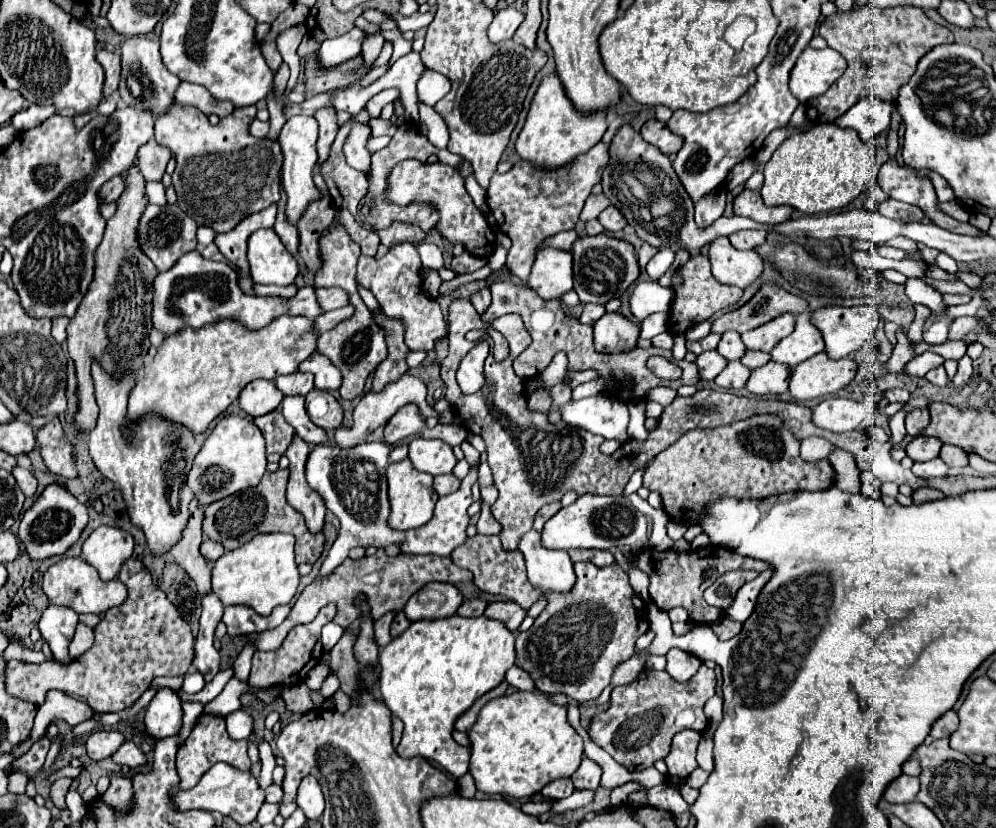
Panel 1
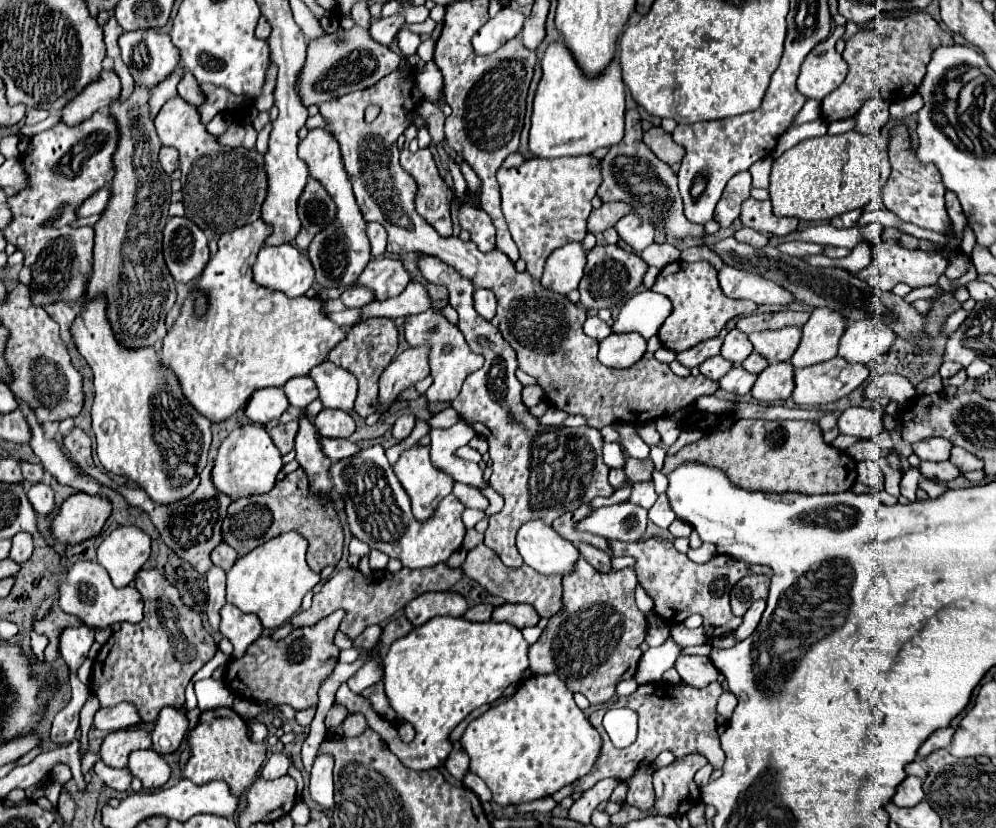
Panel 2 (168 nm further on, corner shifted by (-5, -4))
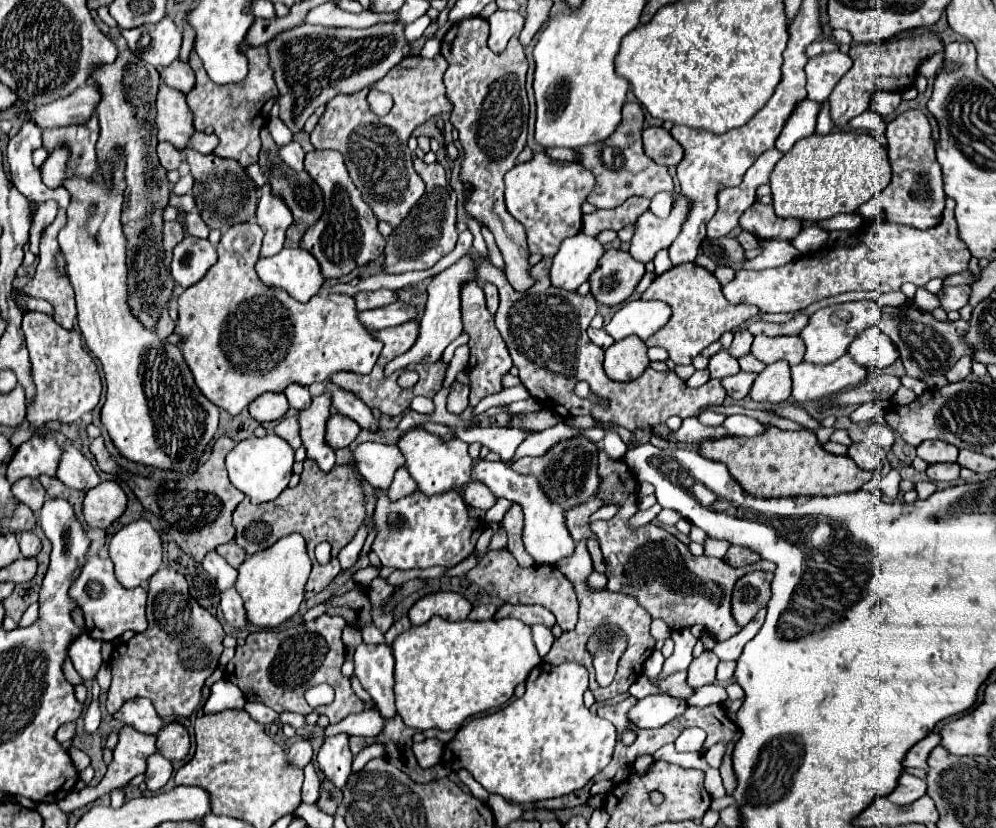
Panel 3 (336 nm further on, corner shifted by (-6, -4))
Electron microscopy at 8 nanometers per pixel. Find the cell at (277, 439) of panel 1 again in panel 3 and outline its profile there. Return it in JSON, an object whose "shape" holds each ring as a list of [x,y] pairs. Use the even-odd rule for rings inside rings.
{"shape":[[[283,417],[277,427],[275,427],[275,433],[279,437],[283,437],[293,449],[299,449],[301,447],[301,437],[299,437],[299,423],[297,423],[297,417]]]}

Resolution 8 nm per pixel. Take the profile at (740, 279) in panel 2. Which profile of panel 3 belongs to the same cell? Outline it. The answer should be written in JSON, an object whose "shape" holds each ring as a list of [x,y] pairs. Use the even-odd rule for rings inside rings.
{"shape":[[[947,197],[945,219],[925,231],[891,221],[875,221],[875,225],[853,245],[825,247],[811,257],[805,255],[795,263],[775,269],[739,269],[735,271],[735,277],[723,287],[723,295],[729,303],[757,305],[763,313],[789,313],[845,291],[889,293],[899,291],[899,287],[907,281],[915,283],[917,287],[925,287],[931,279],[945,279],[951,273],[965,271],[969,265],[971,253],[959,237],[953,209],[955,201]]]}

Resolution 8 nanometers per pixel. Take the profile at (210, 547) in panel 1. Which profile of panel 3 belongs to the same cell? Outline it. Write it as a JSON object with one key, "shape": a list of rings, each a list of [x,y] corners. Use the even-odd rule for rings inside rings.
{"shape":[[[229,541],[229,543],[225,543],[225,545],[219,545],[215,551],[217,551],[231,567],[235,567],[235,569],[245,561],[245,553],[243,553],[243,549],[239,549],[239,545],[235,545],[235,541]]]}

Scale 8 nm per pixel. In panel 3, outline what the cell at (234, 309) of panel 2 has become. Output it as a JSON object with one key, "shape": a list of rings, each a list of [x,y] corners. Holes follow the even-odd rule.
{"shape":[[[257,223],[233,225],[219,241],[217,263],[205,273],[201,281],[191,285],[179,295],[179,321],[175,335],[181,337],[179,349],[193,373],[199,391],[221,411],[229,415],[241,413],[259,395],[273,391],[285,391],[287,385],[311,385],[325,381],[337,371],[369,373],[381,353],[383,343],[375,341],[371,333],[357,321],[357,307],[353,297],[347,295],[315,295],[307,303],[291,299],[283,289],[267,287],[255,273],[259,259],[263,231]]]}

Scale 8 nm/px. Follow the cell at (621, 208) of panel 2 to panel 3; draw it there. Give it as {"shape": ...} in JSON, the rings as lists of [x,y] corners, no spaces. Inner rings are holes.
{"shape":[[[631,197],[615,209],[597,209],[595,213],[583,217],[583,233],[595,237],[597,233],[601,233],[605,229],[619,231],[619,229],[631,225],[635,221],[635,217],[639,217],[639,213],[647,211],[649,203],[651,201],[645,197]]]}

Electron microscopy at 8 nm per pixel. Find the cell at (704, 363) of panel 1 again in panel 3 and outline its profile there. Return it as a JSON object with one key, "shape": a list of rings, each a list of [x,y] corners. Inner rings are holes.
{"shape":[[[725,349],[709,359],[709,373],[713,379],[723,379],[727,375],[735,375],[739,371],[737,359],[733,359]]]}

